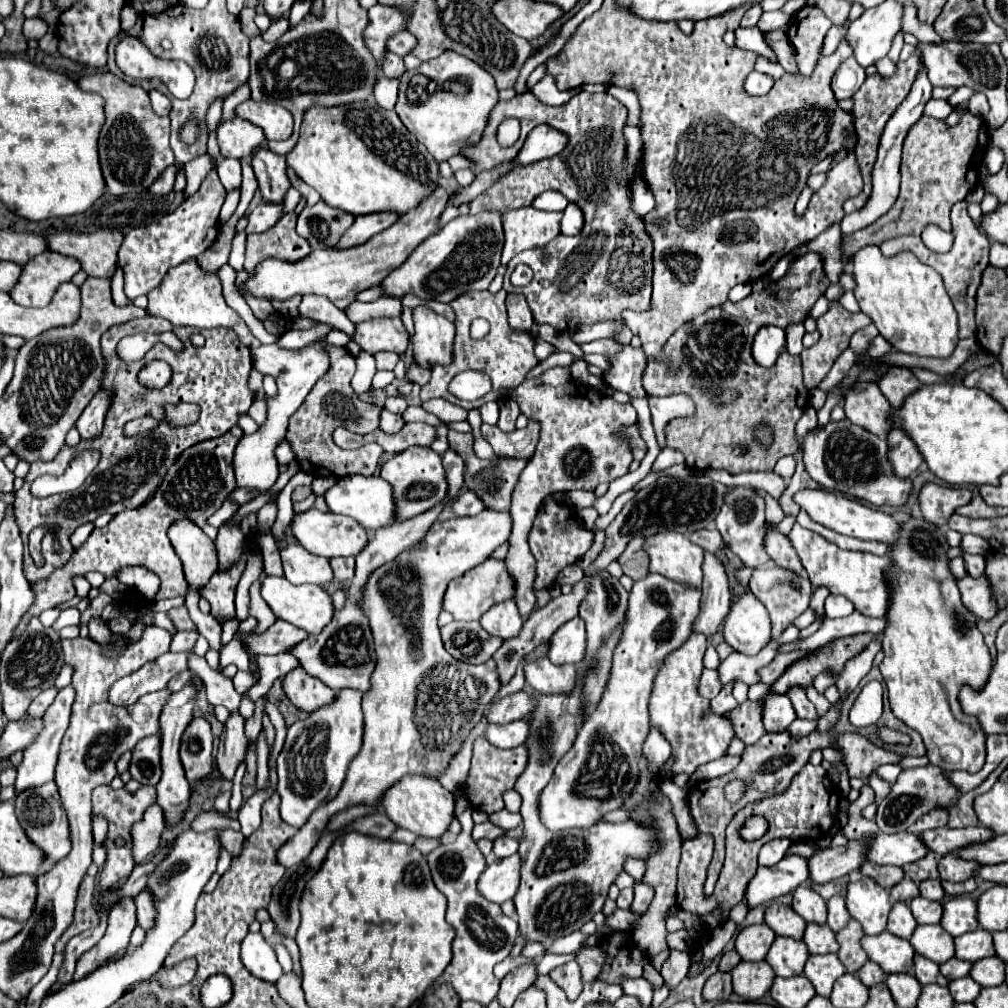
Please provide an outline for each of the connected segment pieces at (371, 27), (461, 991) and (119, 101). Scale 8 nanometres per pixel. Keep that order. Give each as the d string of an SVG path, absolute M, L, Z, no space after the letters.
M374 5L368 11L368 27L364 31L364 37L366 37L366 45L370 45L370 51L374 53L374 57L378 57L378 65L380 65L384 49L386 49L386 37L390 37L390 33L404 29L404 25L406 25L406 21L404 21L402 13L398 13L396 9L390 9L386 5Z
M462 797L456 799L454 807L456 819L462 823L462 831L452 841L442 843L438 849L434 849L428 855L428 865L434 877L434 885L444 893L448 899L448 911L446 921L454 927L456 937L452 941L452 961L444 969L444 973L432 983L428 991L434 991L440 985L452 985L460 999L472 999L488 1007L488 1003L496 997L500 979L492 975L492 969L498 961L506 959L514 939L518 937L518 923L510 917L506 917L500 909L500 905L488 903L476 889L476 881L486 867L486 859L476 847L476 843L470 837L470 829L474 827L472 821L472 809L470 803Z
M110 71L82 75L78 79L78 87L84 91L96 91L104 99L104 115L106 121L100 129L98 137L98 153L100 167L106 181L106 189L112 195L126 193L142 193L152 181L170 165L178 167L174 153L170 149L170 117L154 115L150 107L148 93L142 87L134 87L112 75Z

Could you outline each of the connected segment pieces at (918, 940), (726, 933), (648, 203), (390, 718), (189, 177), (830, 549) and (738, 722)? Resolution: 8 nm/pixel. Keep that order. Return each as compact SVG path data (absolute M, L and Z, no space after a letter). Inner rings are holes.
M918 925L910 943L918 955L924 955L938 965L954 957L954 937L944 931L942 925Z
M726 921L726 925L722 925L722 927L718 927L716 931L710 933L708 941L706 941L704 947L702 947L702 959L690 965L690 971L688 971L690 977L700 975L700 973L714 961L714 957L722 953L724 945L726 945L726 943L730 941L730 937L734 935L734 929L736 929L736 925L734 925L732 921Z
M636 175L630 183L630 209L632 209L632 213L642 217L648 213L648 209L654 207L654 203L656 203L654 195L646 189L644 181L640 181Z
M484 509L474 517L454 517L448 521L436 521L422 543L370 573L366 585L362 587L362 597L358 601L364 615L368 617L376 649L376 669L370 679L370 691L366 691L362 699L364 743L360 753L350 763L346 781L338 795L332 801L322 803L310 815L310 821L306 821L306 825L298 829L298 833L276 851L276 859L282 867L302 863L310 855L312 847L318 843L328 819L338 811L356 803L378 803L382 793L408 773L436 777L448 765L450 757L460 749L470 729L480 721L486 707L500 689L498 673L494 671L494 661L486 661L484 665L470 665L454 659L442 645L438 615L442 611L442 597L450 579L460 577L466 571L480 565L482 561L486 561L486 557L498 545L502 545L508 535L510 513L496 513L490 509Z
M208 155L198 157L196 161L190 161L184 165L184 173L186 173L186 189L184 189L184 197L190 197L198 191L200 183L204 181L204 177L210 173L212 169L212 161Z
M794 523L790 531L790 541L796 547L796 553L812 581L814 587L828 587L834 595L848 597L858 611L870 617L884 617L888 605L888 589L884 583L884 569L890 565L888 557L878 557L874 553L858 553L858 551L844 551L834 543L826 541L818 533L812 533L798 523Z
M746 701L728 711L724 717L732 723L736 737L744 743L754 743L762 737L762 733L766 733L762 723L762 703L758 701Z

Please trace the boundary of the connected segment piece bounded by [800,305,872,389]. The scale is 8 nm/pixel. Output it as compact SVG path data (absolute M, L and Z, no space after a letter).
M830 305L830 311L828 315L822 315L820 319L817 319L817 330L820 331L820 341L815 345L804 349L801 354L802 370L803 370L803 382L808 389L814 389L826 375L828 371L832 369L836 357L848 347L850 343L850 337L854 335L854 331L870 325L870 317L864 315L862 311L860 313L848 313L844 307L840 305Z

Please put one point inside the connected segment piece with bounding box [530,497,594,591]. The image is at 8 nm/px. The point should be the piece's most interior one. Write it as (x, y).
(557, 541)

